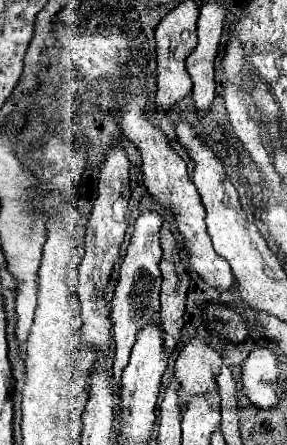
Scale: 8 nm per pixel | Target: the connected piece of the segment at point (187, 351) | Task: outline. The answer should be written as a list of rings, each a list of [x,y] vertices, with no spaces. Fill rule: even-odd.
[[[192,340],[180,350],[174,364],[174,376],[180,382],[180,408],[194,396],[212,394],[216,390],[216,374],[220,374],[220,354],[202,340]]]

